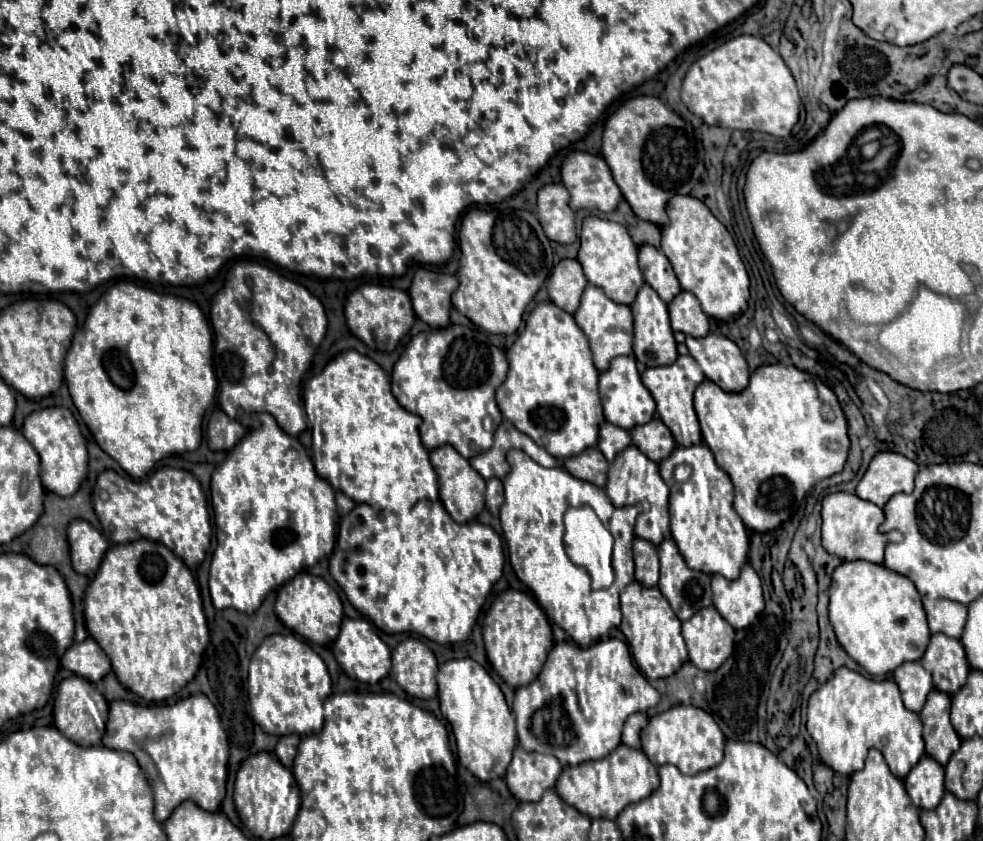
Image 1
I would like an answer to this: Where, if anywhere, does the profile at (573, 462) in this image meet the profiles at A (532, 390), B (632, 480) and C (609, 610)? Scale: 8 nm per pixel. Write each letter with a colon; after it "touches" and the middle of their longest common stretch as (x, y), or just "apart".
A: touches (578, 453)
B: touches (607, 474)
C: touches (581, 478)

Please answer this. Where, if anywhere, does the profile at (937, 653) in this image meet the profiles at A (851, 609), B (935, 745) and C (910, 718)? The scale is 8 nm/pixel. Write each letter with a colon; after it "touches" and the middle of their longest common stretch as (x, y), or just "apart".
A: touches (926, 647)
B: touches (943, 690)
C: apart

